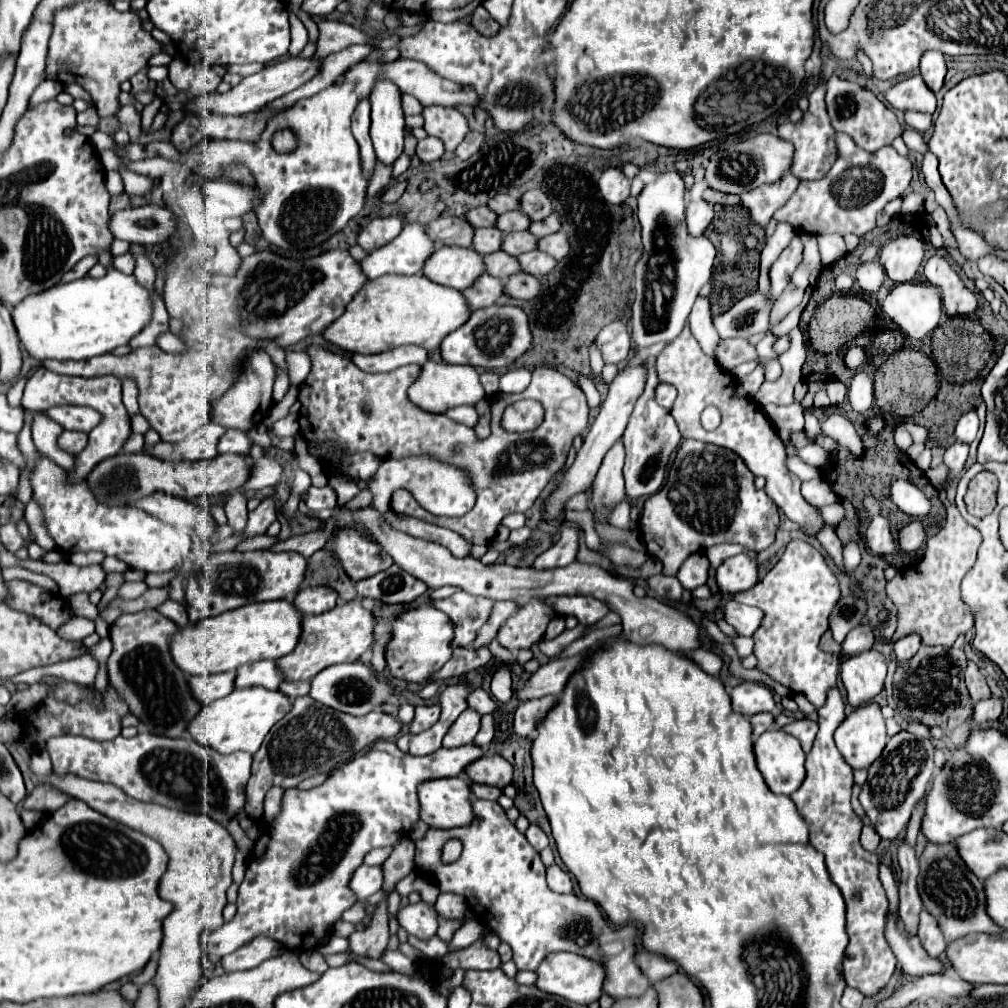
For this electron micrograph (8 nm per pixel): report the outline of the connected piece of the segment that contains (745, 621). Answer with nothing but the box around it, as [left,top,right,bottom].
[724,600,762,636]

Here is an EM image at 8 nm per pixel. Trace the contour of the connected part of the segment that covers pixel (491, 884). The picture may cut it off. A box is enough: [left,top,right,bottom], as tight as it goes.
[414,798,650,1000]

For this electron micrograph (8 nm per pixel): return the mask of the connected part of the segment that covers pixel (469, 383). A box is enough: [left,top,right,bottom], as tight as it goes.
[408,360,484,414]

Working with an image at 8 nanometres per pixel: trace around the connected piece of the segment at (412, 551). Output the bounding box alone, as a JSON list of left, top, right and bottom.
[354,506,702,652]

